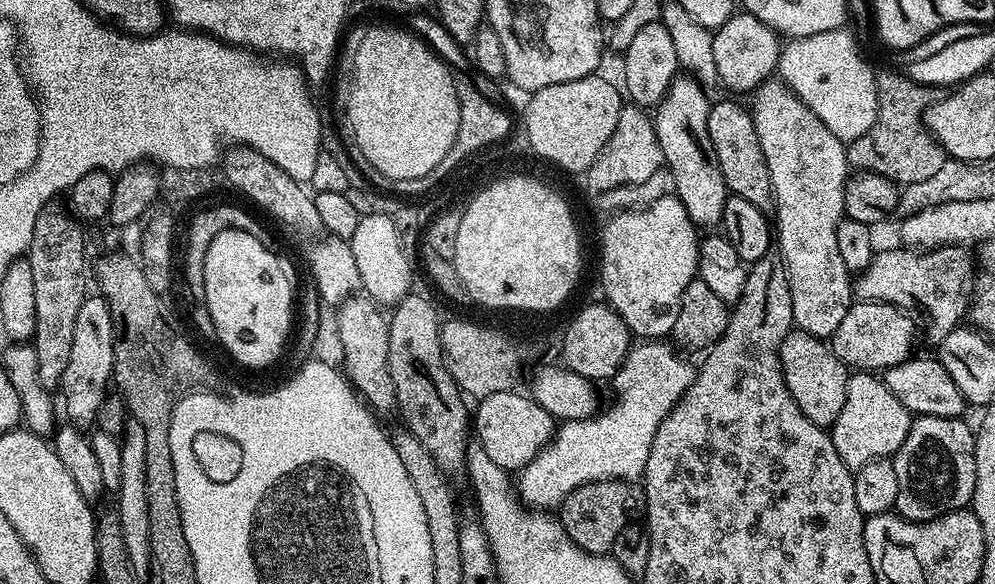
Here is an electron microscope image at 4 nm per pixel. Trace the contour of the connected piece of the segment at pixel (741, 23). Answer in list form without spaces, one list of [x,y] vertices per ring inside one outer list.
[[[743,10],[733,11],[732,16],[721,28],[715,29],[711,33],[712,37],[712,57],[716,67],[716,80],[724,83],[732,92],[755,93],[756,89],[769,79],[777,71],[780,63],[780,53],[782,51],[782,40],[777,32],[766,22],[754,18],[754,14]]]

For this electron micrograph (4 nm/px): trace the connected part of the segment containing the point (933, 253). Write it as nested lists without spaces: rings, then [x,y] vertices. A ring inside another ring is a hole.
[[[895,246],[885,252],[877,251],[870,266],[854,280],[854,292],[860,300],[878,300],[882,304],[894,304],[898,308],[913,310],[921,308],[936,323],[937,337],[950,334],[965,319],[970,293],[974,288],[974,260],[960,246],[945,246],[931,250],[917,250],[907,246]]]

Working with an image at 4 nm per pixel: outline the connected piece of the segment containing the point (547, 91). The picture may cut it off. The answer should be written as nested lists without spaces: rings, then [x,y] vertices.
[[[600,74],[583,76],[570,82],[562,82],[554,86],[539,88],[527,97],[528,109],[524,112],[522,131],[530,138],[530,148],[542,159],[565,168],[568,172],[587,173],[588,167],[598,158],[600,151],[610,142],[610,134],[618,126],[618,116],[622,107],[622,92],[608,80],[603,80]]]

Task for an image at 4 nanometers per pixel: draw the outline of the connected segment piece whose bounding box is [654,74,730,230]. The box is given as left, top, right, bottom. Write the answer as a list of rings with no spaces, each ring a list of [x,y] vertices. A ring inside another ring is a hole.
[[[677,75],[668,87],[668,93],[655,105],[654,123],[664,163],[667,171],[672,171],[672,180],[676,183],[676,199],[682,202],[682,206],[686,206],[686,214],[697,229],[712,230],[724,219],[724,207],[730,193],[722,178],[716,155],[712,152],[708,129],[710,99],[703,87],[705,85],[691,75]]]

